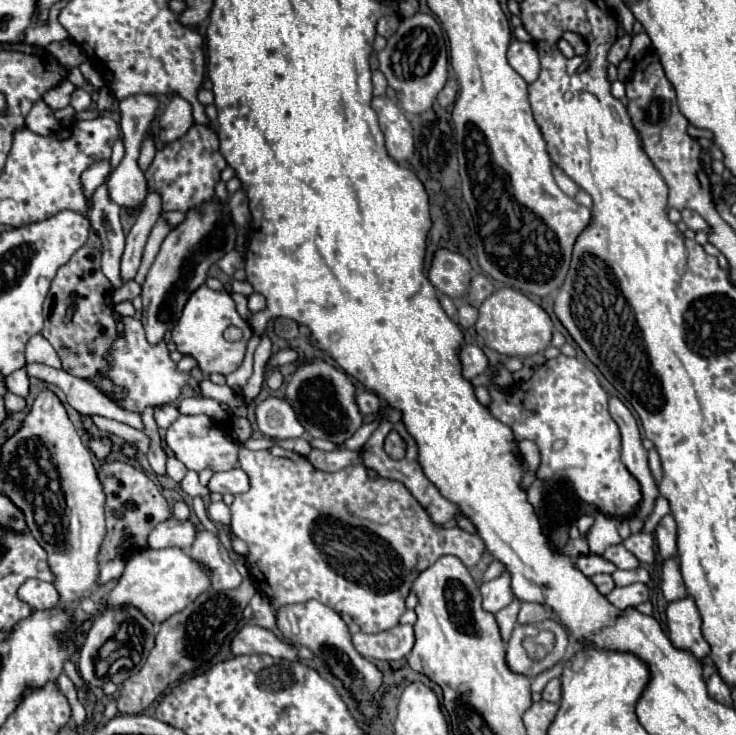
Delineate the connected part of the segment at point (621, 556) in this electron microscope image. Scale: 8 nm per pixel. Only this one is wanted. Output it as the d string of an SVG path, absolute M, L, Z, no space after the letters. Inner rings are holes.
M613 545L603 553L603 559L611 561L617 569L637 569L639 561L633 553L629 553L623 545Z

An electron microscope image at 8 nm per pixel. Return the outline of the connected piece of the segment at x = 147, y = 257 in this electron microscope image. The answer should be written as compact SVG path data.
M159 217L157 223L153 225L153 231L151 231L149 239L147 239L147 245L145 245L145 251L143 251L143 261L141 261L141 267L139 267L137 275L135 275L135 281L137 281L139 285L143 285L145 275L147 275L147 271L149 271L155 255L159 253L159 247L161 247L161 243L163 243L163 239L167 237L169 231L171 231L169 221L163 219L163 217Z

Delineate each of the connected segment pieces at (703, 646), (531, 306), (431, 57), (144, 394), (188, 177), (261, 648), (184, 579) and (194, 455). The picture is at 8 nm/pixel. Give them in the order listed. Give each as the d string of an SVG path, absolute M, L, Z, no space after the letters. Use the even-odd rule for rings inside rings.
M691 597L679 599L669 605L667 627L673 647L693 653L693 657L699 661L703 661L711 653L709 643L701 635L701 615Z
M501 287L479 307L479 319L475 323L475 329L489 349L505 357L531 357L535 353L543 353L545 347L551 343L553 321L537 303L533 303L521 291Z
M415 13L413 17L405 17L401 21L397 33L387 39L385 49L377 53L377 59L379 59L379 71L385 75L389 87L395 89L397 99L407 113L423 113L423 111L431 109L437 93L447 83L447 47L445 47L443 31L441 31L441 25L437 23L437 19L429 13Z
M113 313L115 321L123 323L123 331L117 333L111 351L105 355L105 361L109 365L109 371L105 377L115 385L123 387L127 395L117 401L119 407L125 407L127 411L143 413L147 407L159 407L165 403L175 403L183 391L183 387L189 383L191 373L179 371L177 363L169 357L167 343L161 341L157 345L151 345L145 339L145 329L139 319L135 317L123 317L119 313Z
M195 123L187 131L187 135L157 151L145 177L147 177L149 189L155 187L155 191L163 195L163 211L185 213L187 207L199 207L199 203L205 203L207 199L211 199L213 187L219 181L219 175L225 167L227 163L219 153L217 131Z
M247 625L235 635L235 639L231 643L231 651L235 655L267 653L271 657L283 657L283 659L295 661L299 649L297 649L297 645L285 643L283 639L279 639L271 629L265 629L259 625Z
M145 549L129 557L121 579L105 597L105 603L111 603L113 607L119 607L121 603L131 603L139 607L139 611L143 611L143 615L147 615L147 619L151 619L153 623L163 623L163 619L169 619L171 615L183 611L183 607L193 603L209 587L211 569L203 569L203 563L189 557L183 549Z
M181 415L169 429L167 429L167 447L171 453L187 465L187 469L203 471L211 467L213 471L229 471L237 465L237 451L239 443L227 437L227 429L221 429L217 421L213 421L207 415Z

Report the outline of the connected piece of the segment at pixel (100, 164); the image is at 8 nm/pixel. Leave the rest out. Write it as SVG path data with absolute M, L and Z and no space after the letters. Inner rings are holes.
M101 159L95 161L83 175L81 175L81 185L83 185L83 193L87 197L87 209L91 209L91 197L97 191L99 185L105 183L107 175L111 173L111 161L109 159Z

